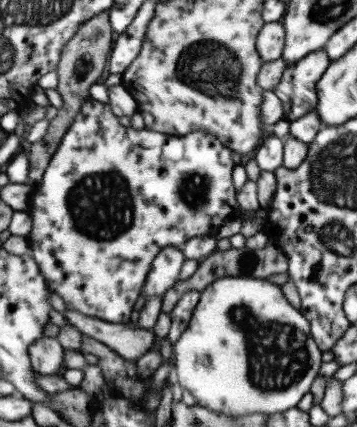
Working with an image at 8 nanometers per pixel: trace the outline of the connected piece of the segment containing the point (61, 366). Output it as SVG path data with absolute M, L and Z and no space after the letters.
M42 337L31 346L33 365L38 373L63 374L66 367L66 347L58 337Z

